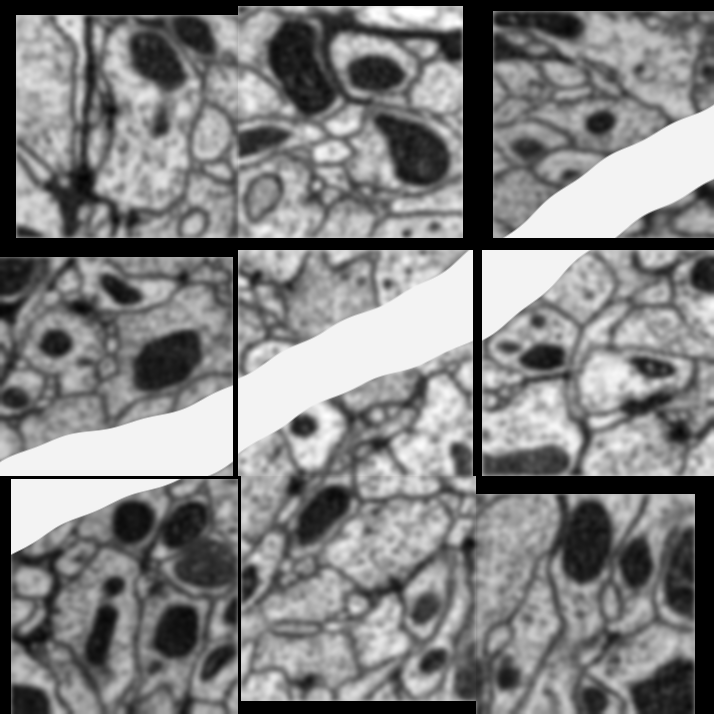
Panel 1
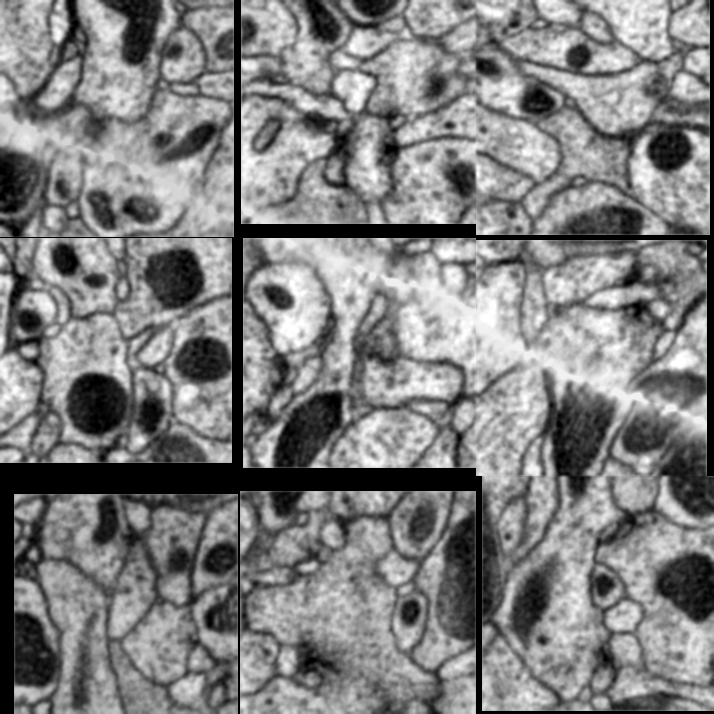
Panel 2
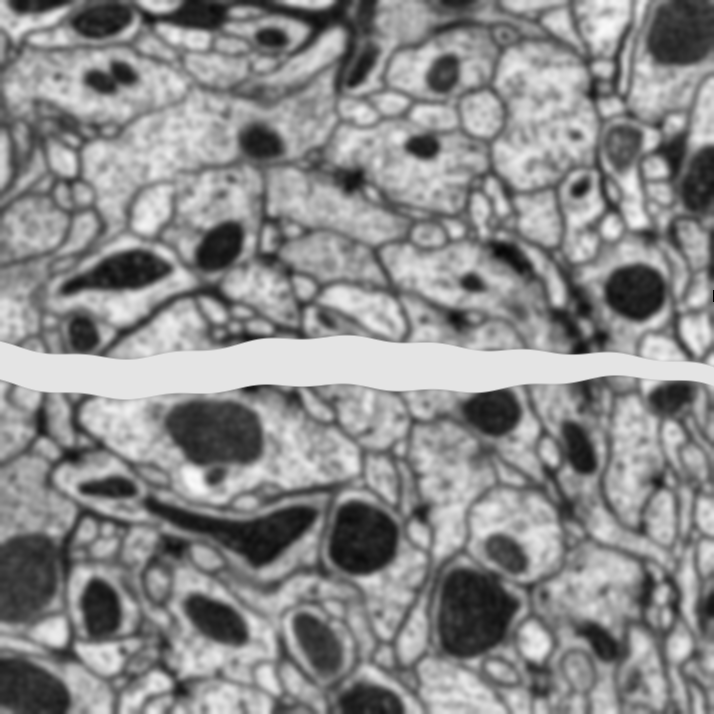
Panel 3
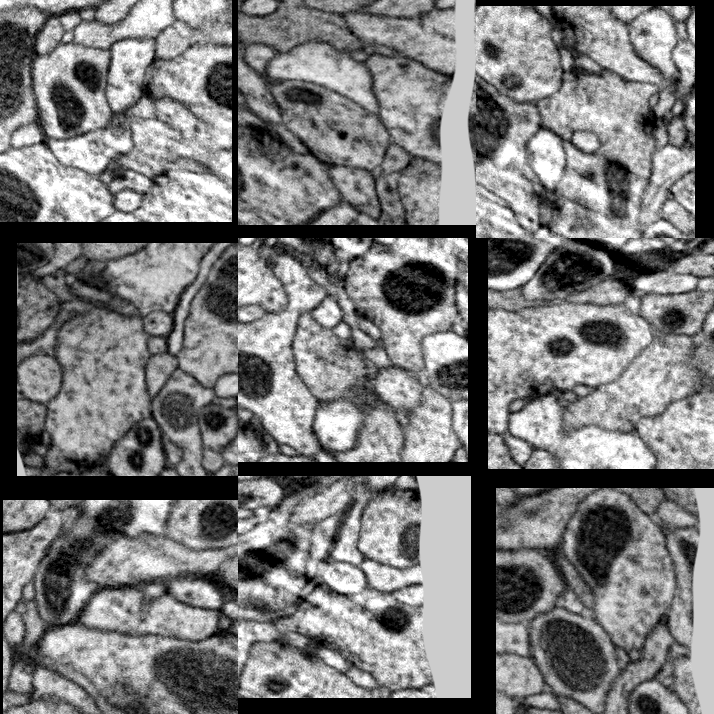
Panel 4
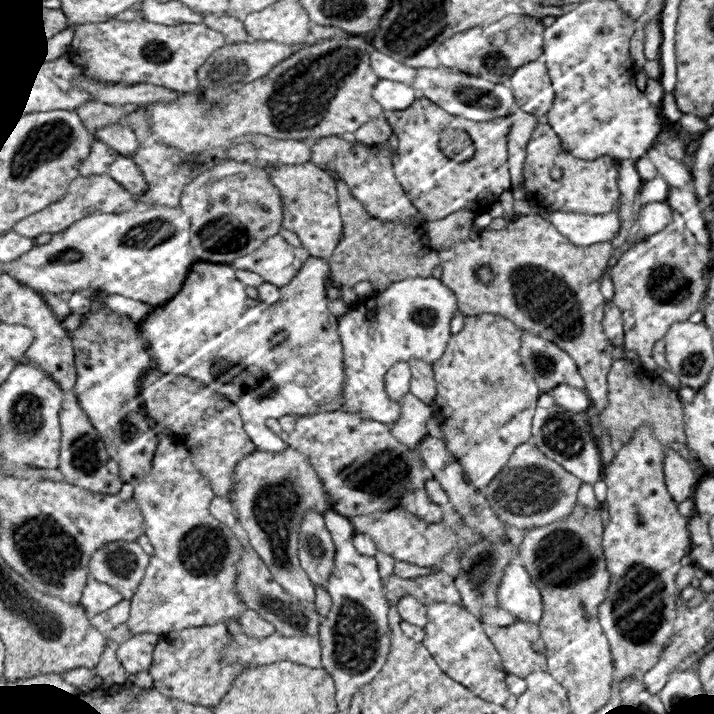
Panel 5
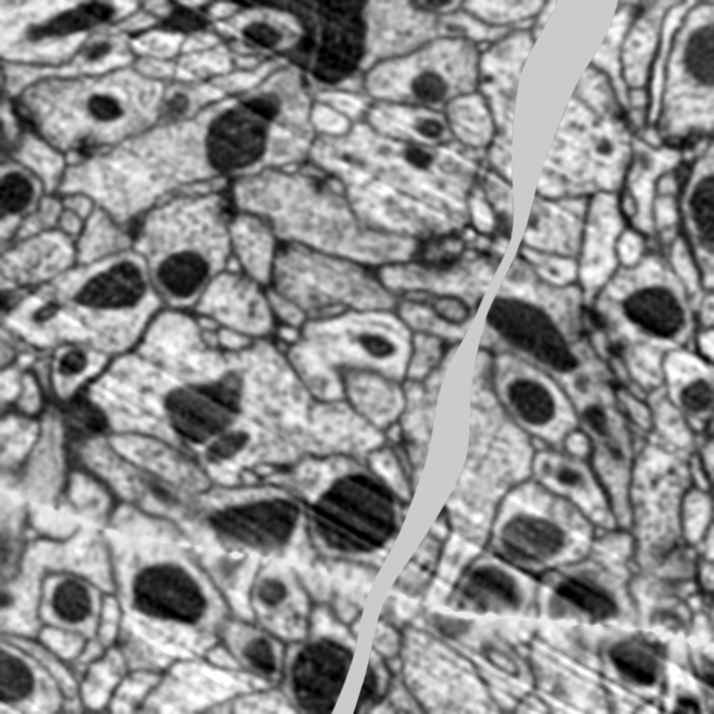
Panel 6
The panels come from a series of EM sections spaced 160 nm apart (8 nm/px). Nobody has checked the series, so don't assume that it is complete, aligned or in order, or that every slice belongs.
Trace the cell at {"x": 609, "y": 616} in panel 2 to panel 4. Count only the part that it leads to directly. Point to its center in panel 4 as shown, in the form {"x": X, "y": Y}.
{"x": 92, "y": 154}

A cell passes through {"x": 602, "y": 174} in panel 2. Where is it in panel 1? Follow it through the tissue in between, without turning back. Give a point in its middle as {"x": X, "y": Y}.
{"x": 618, "y": 255}

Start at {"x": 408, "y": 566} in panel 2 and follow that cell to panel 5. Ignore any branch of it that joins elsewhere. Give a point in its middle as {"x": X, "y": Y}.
{"x": 355, "y": 638}

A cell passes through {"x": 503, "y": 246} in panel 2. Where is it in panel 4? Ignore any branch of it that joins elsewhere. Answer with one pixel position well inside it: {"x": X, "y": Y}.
{"x": 693, "y": 440}

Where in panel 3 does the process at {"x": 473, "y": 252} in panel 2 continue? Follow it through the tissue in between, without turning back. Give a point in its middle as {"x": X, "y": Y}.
{"x": 263, "y": 282}

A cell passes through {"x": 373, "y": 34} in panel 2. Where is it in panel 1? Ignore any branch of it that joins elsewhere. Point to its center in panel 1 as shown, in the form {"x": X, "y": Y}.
{"x": 349, "y": 121}

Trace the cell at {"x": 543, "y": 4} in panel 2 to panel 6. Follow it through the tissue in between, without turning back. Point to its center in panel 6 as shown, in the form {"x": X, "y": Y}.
{"x": 153, "y": 43}

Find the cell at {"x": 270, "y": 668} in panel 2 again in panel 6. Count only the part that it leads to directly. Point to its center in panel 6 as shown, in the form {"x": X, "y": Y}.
{"x": 450, "y": 690}

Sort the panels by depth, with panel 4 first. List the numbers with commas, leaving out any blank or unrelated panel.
4, 3, 6, 5, 1, 2

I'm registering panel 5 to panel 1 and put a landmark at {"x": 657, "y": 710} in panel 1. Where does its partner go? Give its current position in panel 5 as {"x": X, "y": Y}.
{"x": 49, "y": 571}

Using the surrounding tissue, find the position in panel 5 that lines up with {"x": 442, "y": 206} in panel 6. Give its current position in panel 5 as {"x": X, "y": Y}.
{"x": 487, "y": 174}

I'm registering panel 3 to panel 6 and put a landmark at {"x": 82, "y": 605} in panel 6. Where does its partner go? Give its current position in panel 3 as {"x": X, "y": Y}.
{"x": 109, "y": 622}

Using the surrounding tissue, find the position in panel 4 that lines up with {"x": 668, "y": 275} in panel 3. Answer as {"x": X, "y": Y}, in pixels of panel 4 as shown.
{"x": 444, "y": 273}

